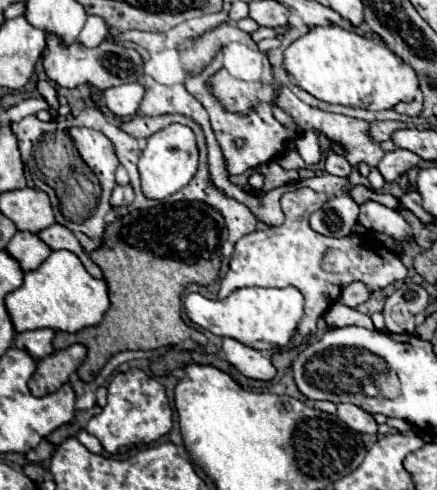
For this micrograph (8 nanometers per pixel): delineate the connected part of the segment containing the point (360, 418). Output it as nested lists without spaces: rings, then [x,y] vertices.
[[[339,403],[337,405],[337,417],[359,433],[371,433],[371,435],[377,433],[377,423],[375,423],[373,415],[363,411],[361,407],[357,407],[353,403]]]

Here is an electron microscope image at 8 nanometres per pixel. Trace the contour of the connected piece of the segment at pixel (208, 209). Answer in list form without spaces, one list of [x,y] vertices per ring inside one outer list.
[[[177,201],[149,209],[121,209],[121,215],[107,225],[105,233],[107,241],[103,241],[99,249],[91,251],[89,257],[103,269],[103,275],[107,277],[111,289],[111,307],[99,325],[81,329],[77,333],[57,331],[53,339],[55,349],[65,349],[73,343],[87,345],[87,357],[79,367],[79,377],[83,381],[93,381],[105,361],[109,361],[109,357],[121,349],[159,349],[167,345],[181,345],[187,339],[205,345],[207,337],[181,319],[181,295],[189,283],[209,285],[217,277],[221,267],[221,245],[227,239],[223,215],[203,201]]]

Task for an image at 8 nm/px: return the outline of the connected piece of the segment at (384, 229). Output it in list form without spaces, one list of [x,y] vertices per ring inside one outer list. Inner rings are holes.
[[[367,201],[361,205],[359,223],[367,229],[391,235],[397,241],[405,241],[409,237],[407,221],[397,211],[385,207],[381,203],[375,203],[375,201]]]

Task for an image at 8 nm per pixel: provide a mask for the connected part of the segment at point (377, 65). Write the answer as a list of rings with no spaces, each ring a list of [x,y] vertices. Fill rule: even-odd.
[[[337,25],[313,27],[307,35],[293,41],[285,49],[283,65],[295,77],[295,83],[313,97],[369,111],[393,109],[401,101],[409,103],[417,97],[419,89],[417,73],[387,45],[339,29]]]

